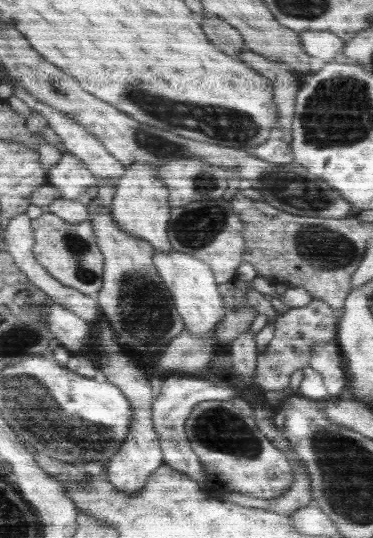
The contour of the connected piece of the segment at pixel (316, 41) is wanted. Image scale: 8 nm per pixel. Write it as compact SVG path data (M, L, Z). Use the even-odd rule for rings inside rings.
M300 32L300 44L304 52L311 57L320 57L330 62L338 53L342 53L347 41L331 32Z

